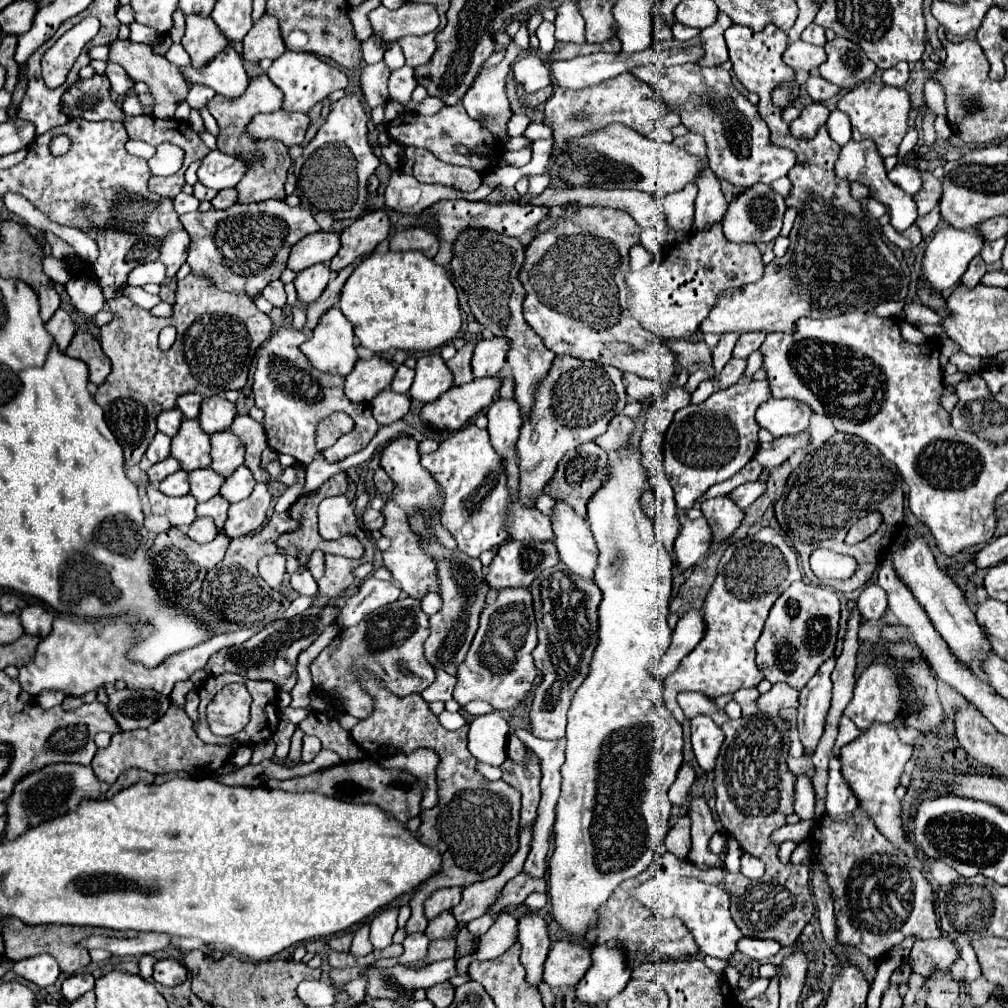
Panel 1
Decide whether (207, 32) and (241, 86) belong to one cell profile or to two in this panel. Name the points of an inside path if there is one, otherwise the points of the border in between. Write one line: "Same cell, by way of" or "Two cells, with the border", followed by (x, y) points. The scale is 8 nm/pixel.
Two cells, with the border (190, 65), (196, 69), (203, 69), (209, 62), (211, 62), (211, 60), (214, 60), (221, 52), (223, 52), (223, 50), (228, 45), (231, 44)

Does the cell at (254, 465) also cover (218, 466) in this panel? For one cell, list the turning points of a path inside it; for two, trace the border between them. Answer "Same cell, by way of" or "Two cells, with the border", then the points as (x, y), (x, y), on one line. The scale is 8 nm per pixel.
Two cells, with the border (229, 429), (237, 438), (239, 438), (239, 440), (241, 440), (243, 446), (245, 447), (246, 452), (243, 465)

